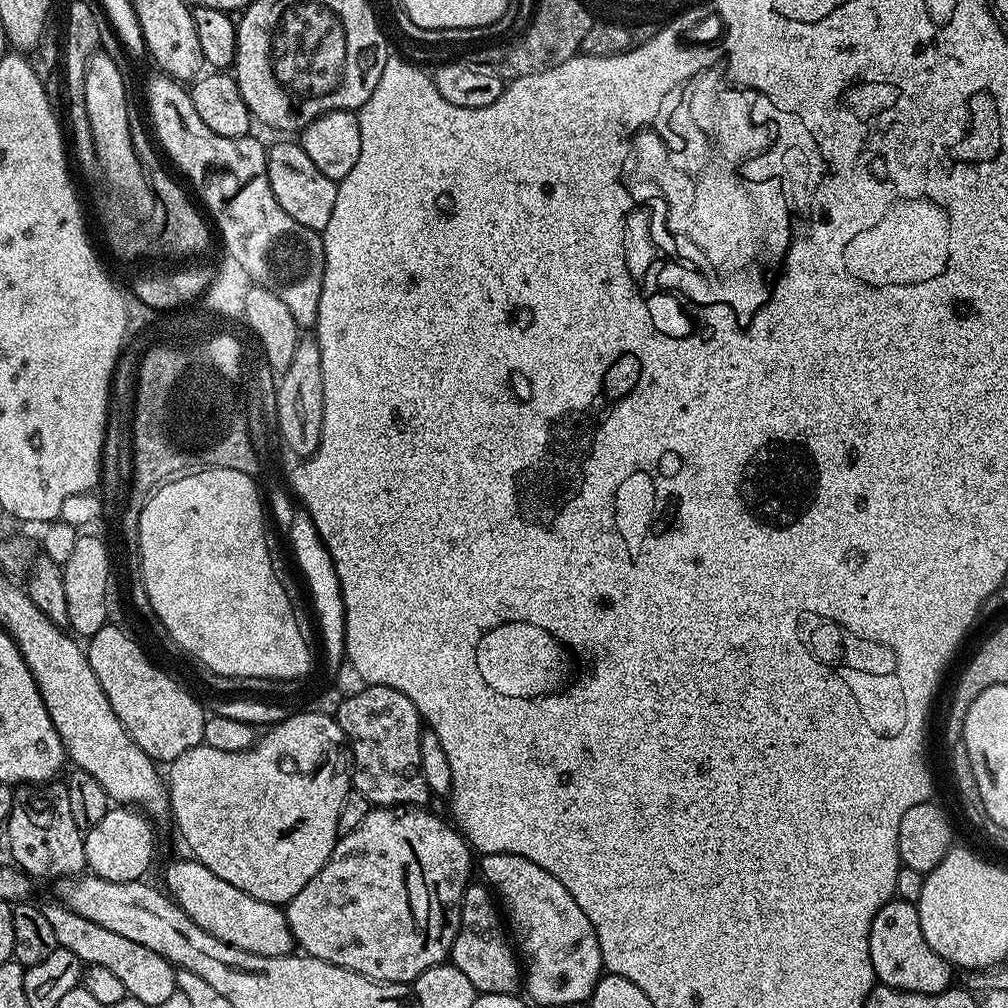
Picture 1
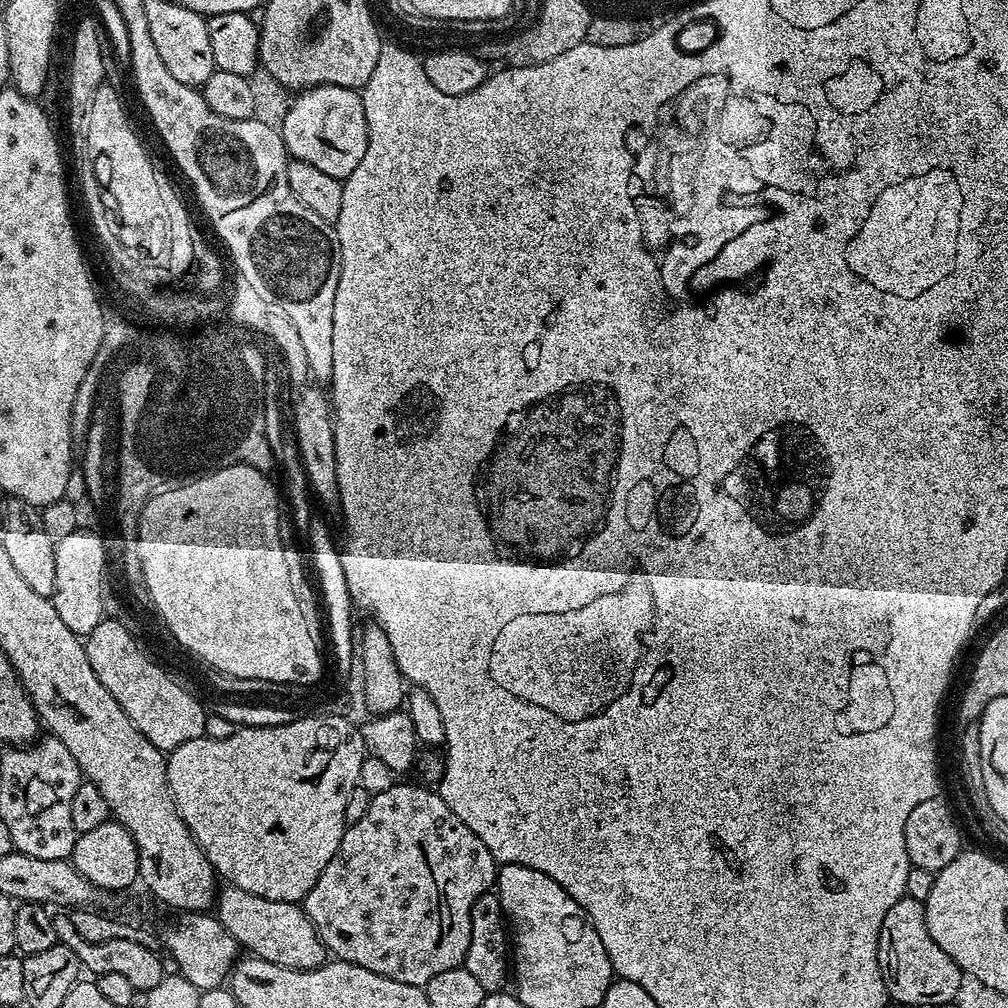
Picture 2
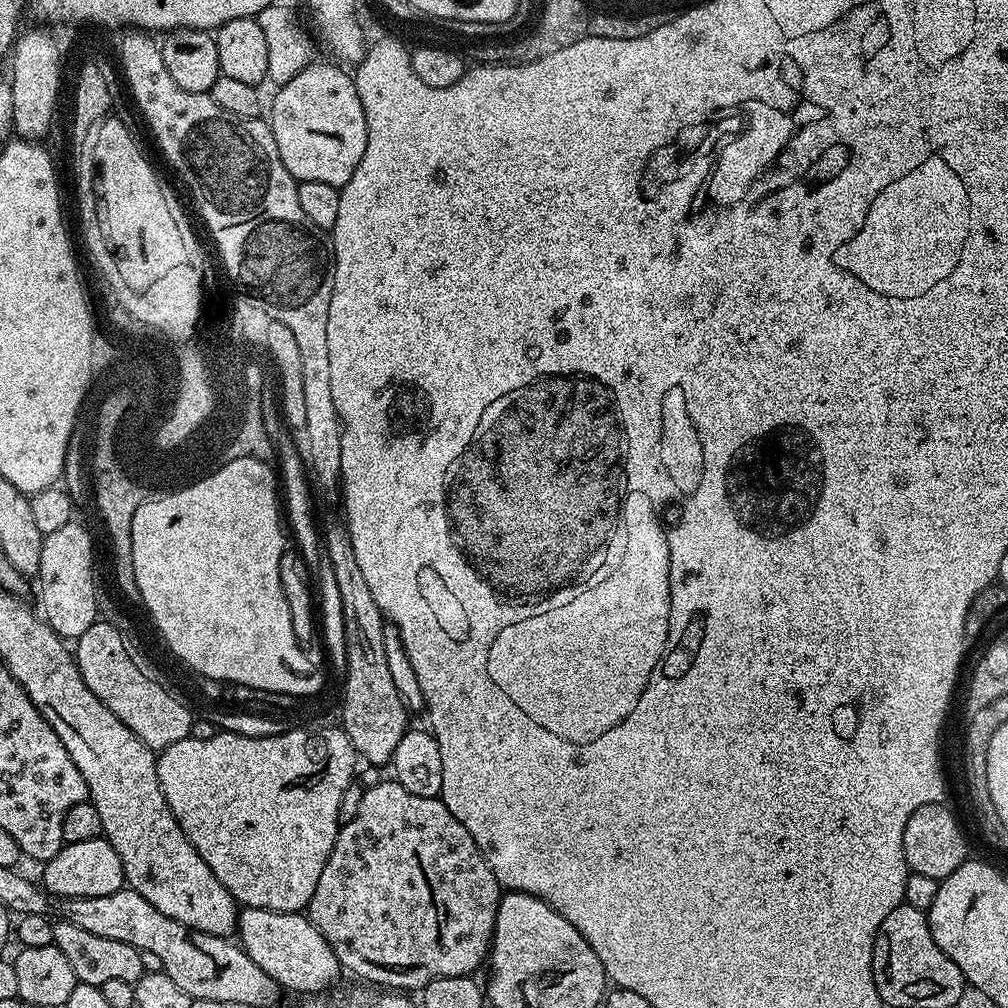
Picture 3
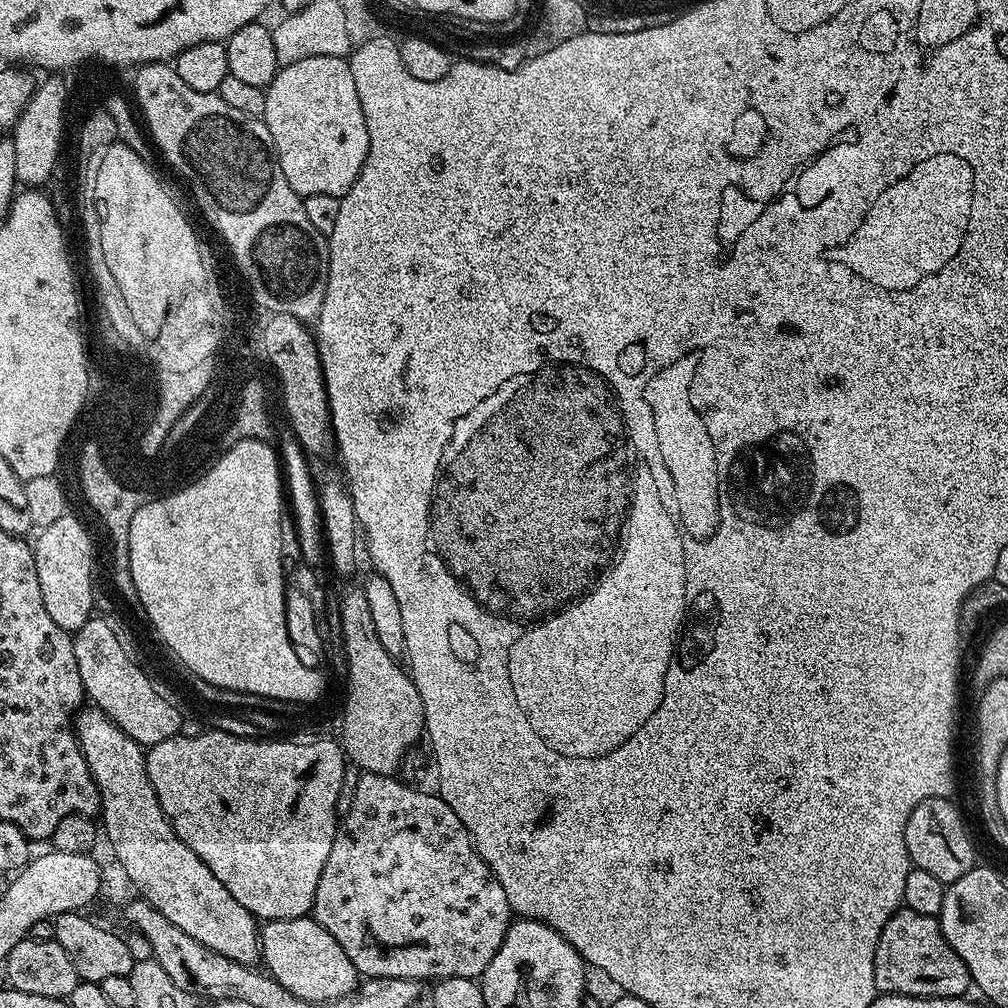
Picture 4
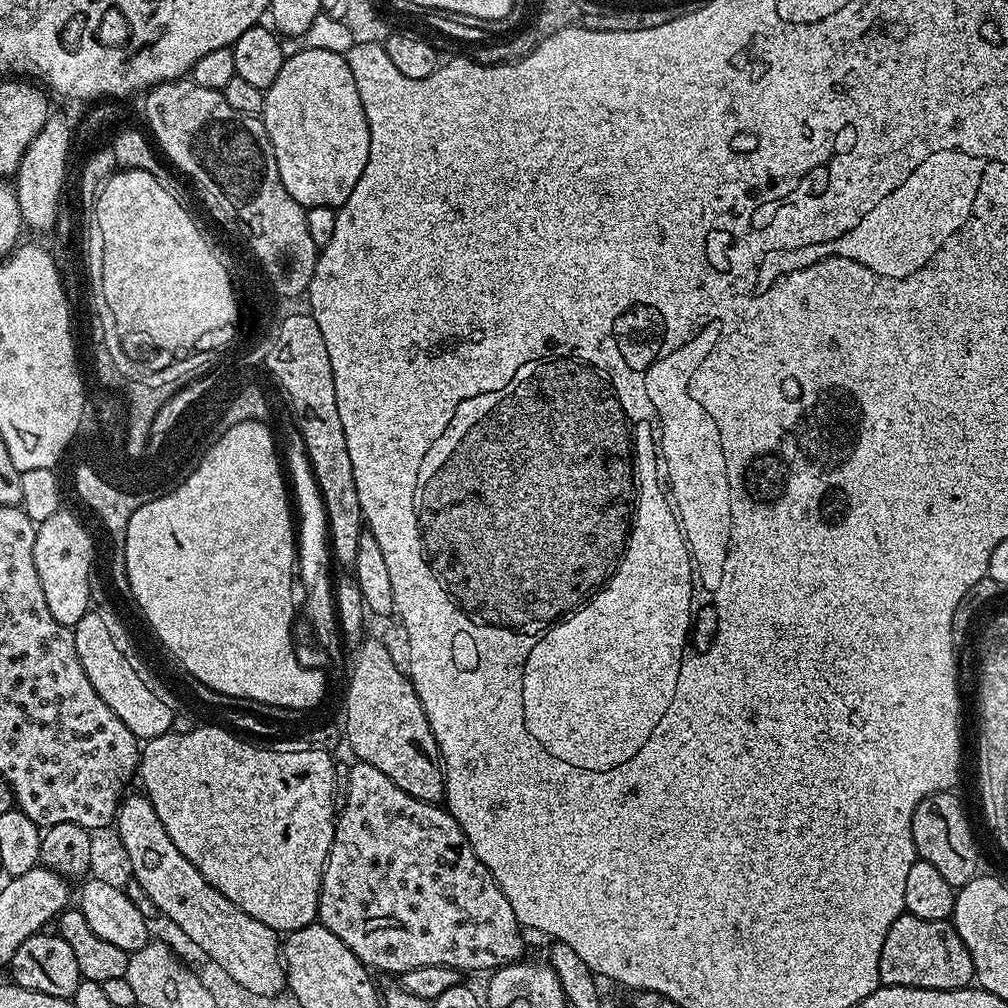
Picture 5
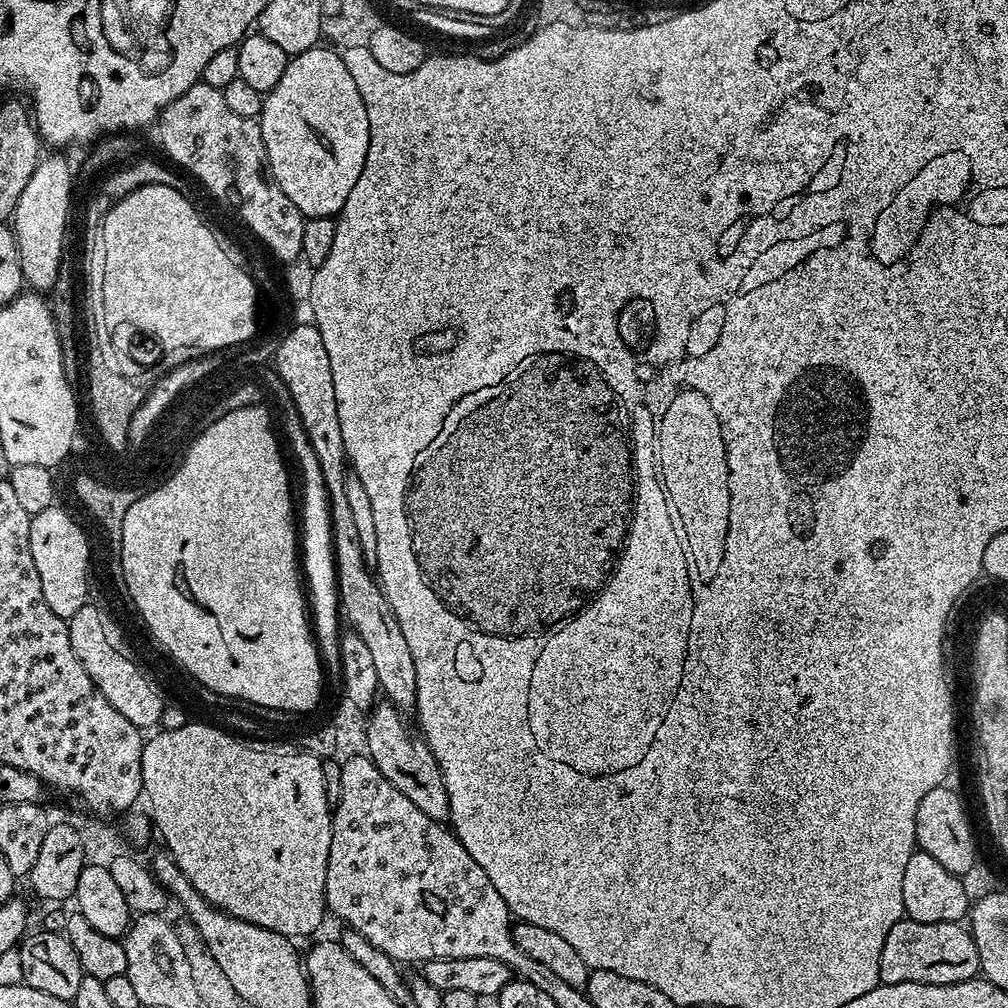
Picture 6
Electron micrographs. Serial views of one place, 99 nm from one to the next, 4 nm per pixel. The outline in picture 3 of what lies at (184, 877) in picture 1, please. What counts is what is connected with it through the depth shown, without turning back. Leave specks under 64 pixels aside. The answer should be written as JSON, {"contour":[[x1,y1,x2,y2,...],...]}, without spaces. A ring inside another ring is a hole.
{"contour":[[241,907,236,918,236,932,238,943,245,954,254,962,258,962,258,966,262,966,262,970,266,970,266,974,270,974,270,978,274,978,281,989,308,992,304,994,322,994,325,993,322,991,342,975,340,959,334,954,332,944,326,942,326,938,322,938,322,934,312,925,307,915,298,912,275,912,261,908]]}

